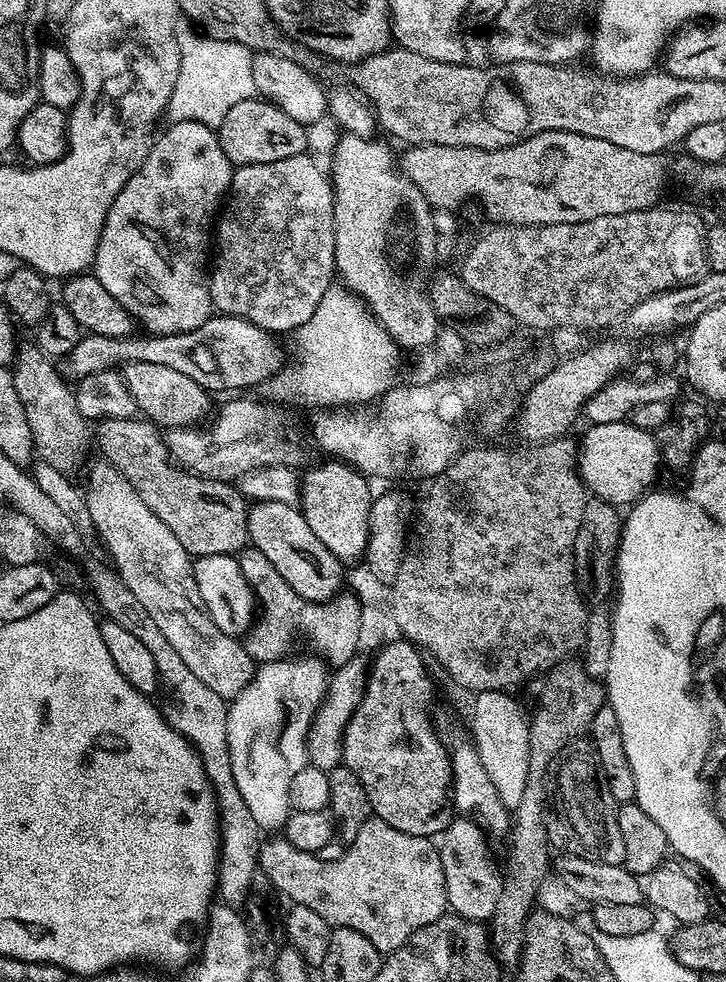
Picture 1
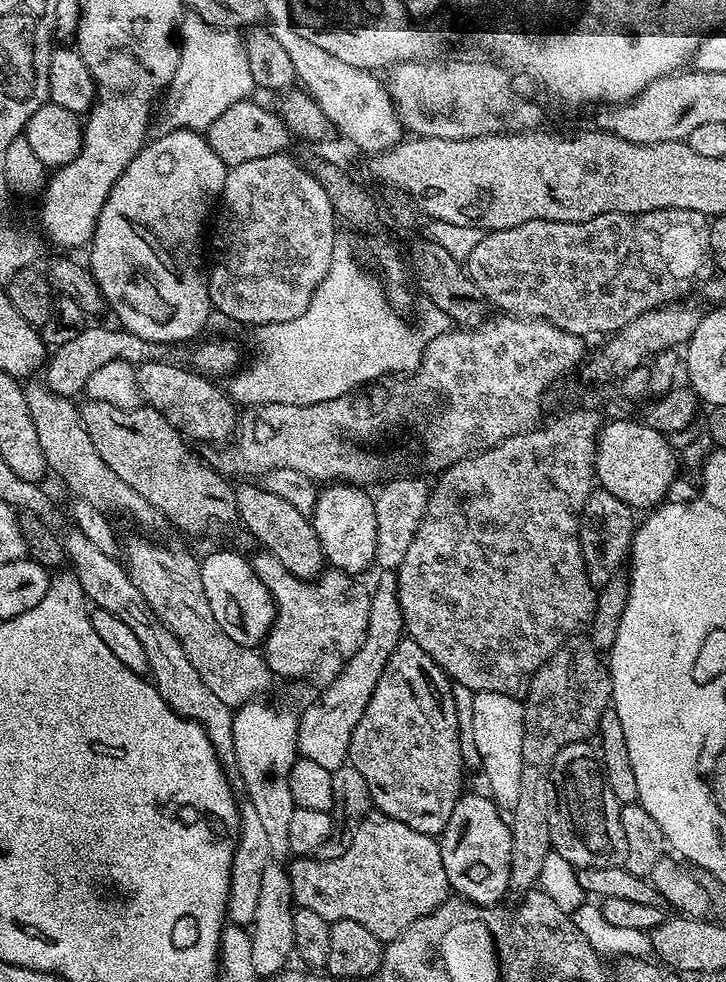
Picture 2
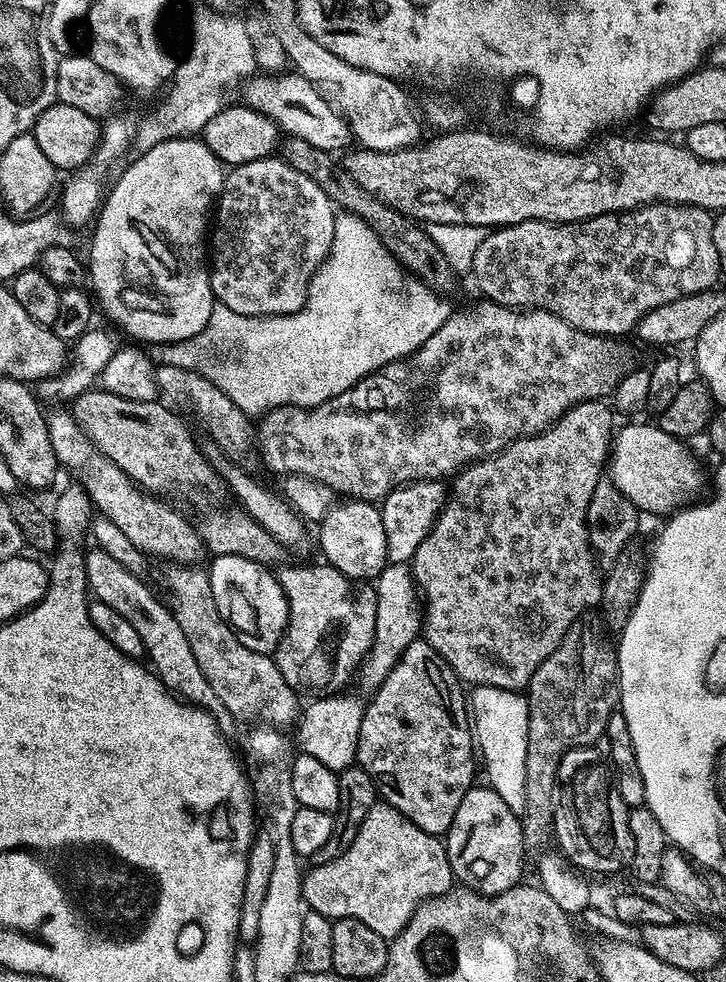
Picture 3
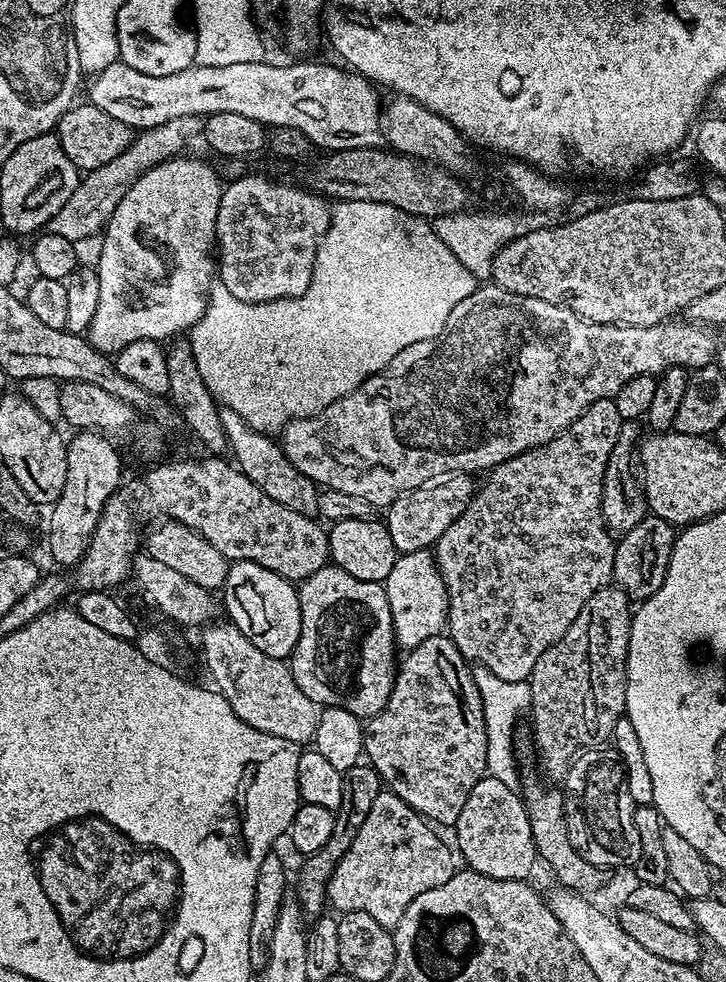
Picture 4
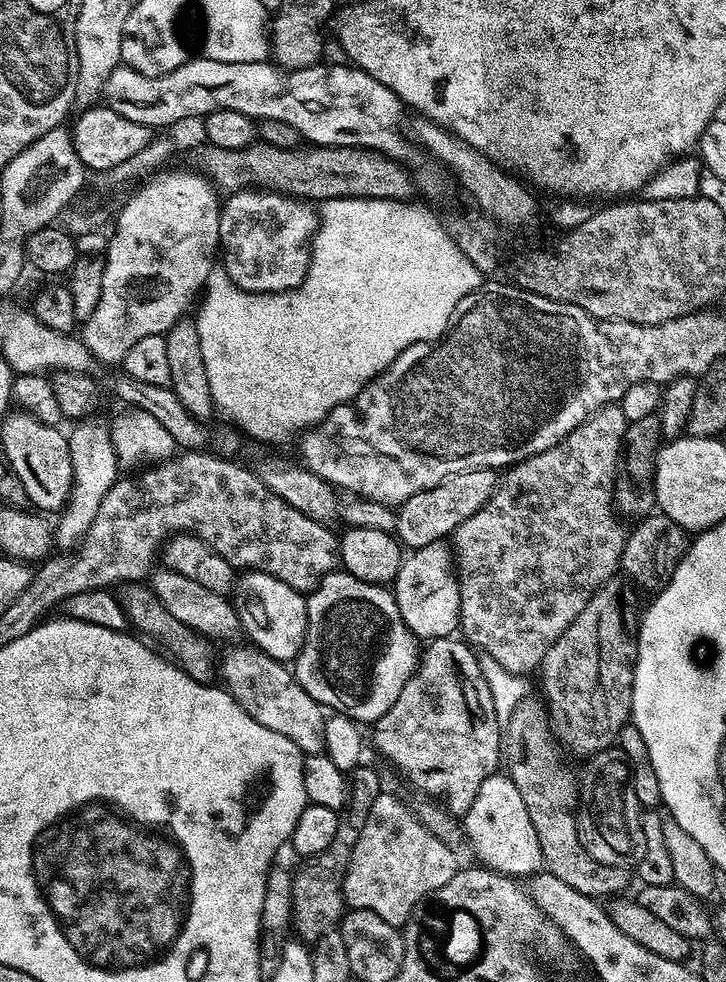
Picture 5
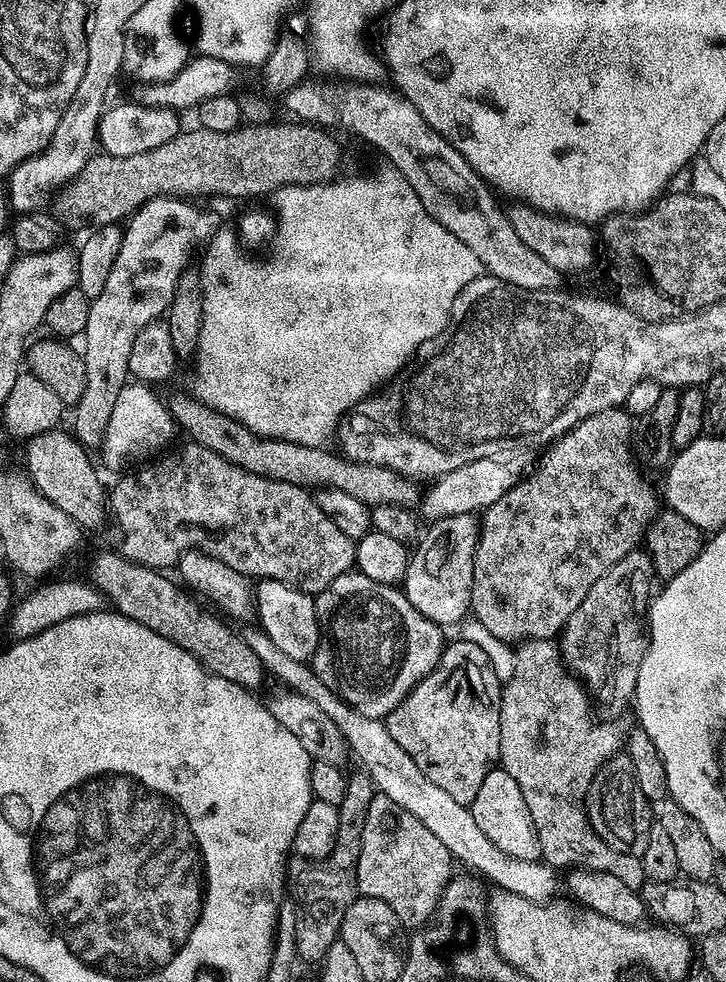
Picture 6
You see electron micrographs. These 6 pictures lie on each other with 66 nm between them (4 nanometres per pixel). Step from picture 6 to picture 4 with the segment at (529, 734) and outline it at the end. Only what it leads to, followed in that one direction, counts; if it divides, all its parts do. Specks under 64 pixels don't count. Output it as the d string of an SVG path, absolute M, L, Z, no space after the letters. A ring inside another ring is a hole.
M528 775L523 777L522 784L522 799L524 805L528 808L530 830L534 838L537 857L543 863L544 860L548 863L549 870L556 875L557 880L555 881L559 884L559 887L577 894L592 894L588 892L598 891L607 882L609 873L603 868L586 862L586 858L582 858L582 854L578 854L578 850L570 842L566 822L564 821L565 793L559 787L556 789L556 786L543 788L542 785L536 784L534 777Z

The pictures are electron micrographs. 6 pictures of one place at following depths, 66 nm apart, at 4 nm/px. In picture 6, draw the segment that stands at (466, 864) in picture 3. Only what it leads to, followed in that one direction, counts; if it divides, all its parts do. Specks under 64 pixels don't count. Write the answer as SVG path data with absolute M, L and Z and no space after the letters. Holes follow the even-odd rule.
M497 766L486 774L478 794L474 794L474 802L470 809L478 827L486 834L494 846L498 846L504 854L516 859L541 859L540 839L534 830L534 818L530 818L530 810L526 806L526 798L522 798L522 790L518 790L518 782L510 778L503 766Z

